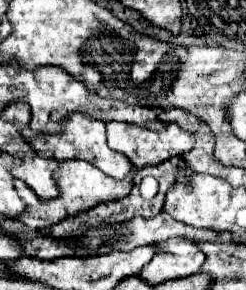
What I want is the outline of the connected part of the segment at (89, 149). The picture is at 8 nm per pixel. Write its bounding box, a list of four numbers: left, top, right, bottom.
[23,113,133,179]

